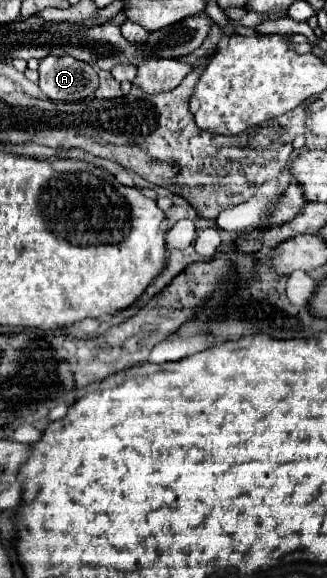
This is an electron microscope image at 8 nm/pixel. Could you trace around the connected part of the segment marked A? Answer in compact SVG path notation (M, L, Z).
M47 56L39 62L39 88L51 100L79 102L95 94L99 76L87 62L71 56Z

